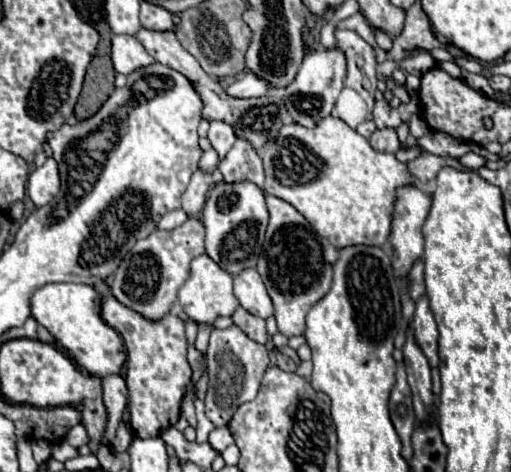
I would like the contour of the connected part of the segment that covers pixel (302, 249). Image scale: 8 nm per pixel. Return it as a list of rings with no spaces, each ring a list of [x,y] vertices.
[[[267,196],[267,208],[271,218],[257,272],[261,274],[273,300],[279,332],[291,338],[305,332],[305,316],[309,308],[329,292],[333,278],[333,268],[329,266],[333,266],[337,260],[337,248],[331,246],[327,238],[319,236],[311,224],[285,200]]]

